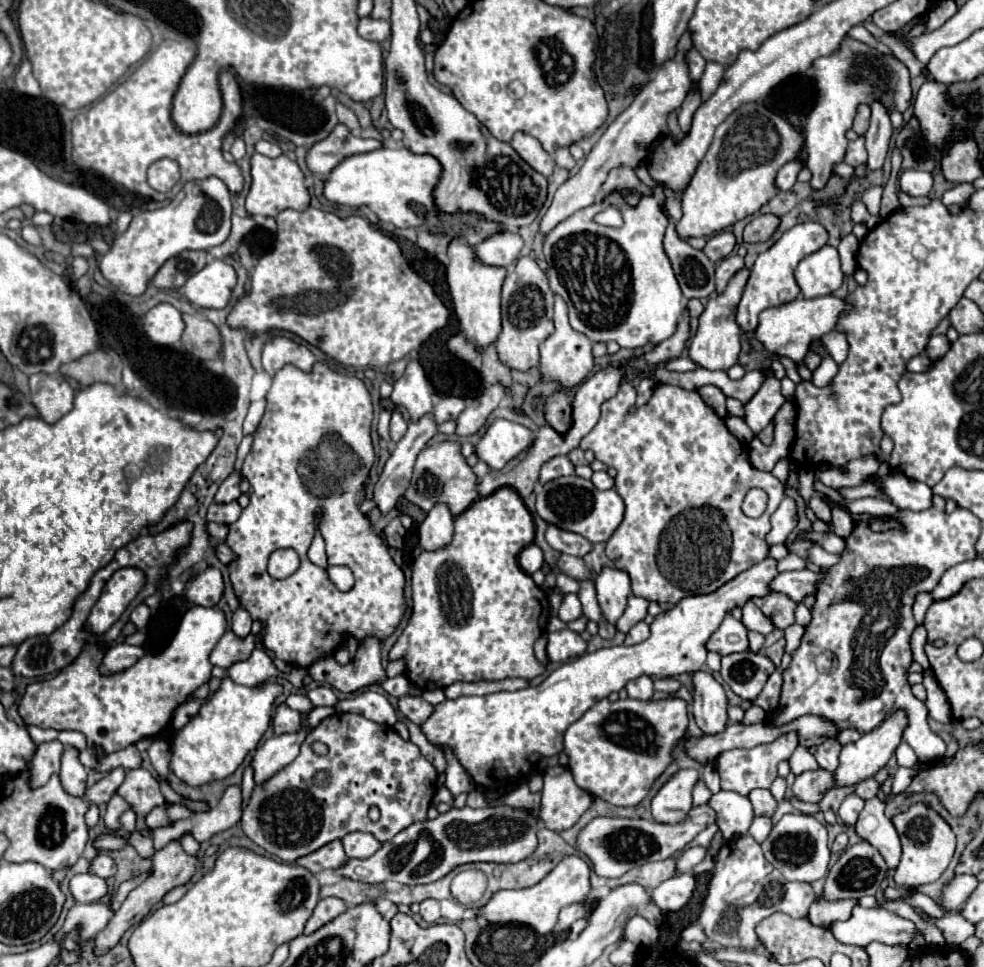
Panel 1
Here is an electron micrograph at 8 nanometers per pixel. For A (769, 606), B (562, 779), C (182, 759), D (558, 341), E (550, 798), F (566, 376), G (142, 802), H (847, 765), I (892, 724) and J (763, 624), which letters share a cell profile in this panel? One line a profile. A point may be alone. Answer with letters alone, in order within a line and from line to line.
A
B E
C
D F
G
H I
J

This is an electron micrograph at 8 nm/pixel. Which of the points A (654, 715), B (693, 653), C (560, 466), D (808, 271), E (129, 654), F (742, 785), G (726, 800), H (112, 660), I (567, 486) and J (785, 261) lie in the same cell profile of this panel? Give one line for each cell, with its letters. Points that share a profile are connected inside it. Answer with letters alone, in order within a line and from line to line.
A
B
C
D
E H
F
G
I
J

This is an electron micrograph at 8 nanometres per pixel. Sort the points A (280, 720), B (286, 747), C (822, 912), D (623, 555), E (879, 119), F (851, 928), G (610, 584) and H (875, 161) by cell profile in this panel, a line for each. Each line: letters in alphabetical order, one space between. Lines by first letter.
A
B
C
D
E H
F
G

